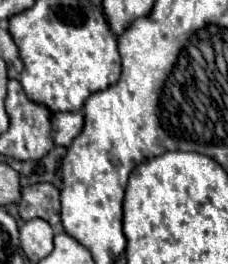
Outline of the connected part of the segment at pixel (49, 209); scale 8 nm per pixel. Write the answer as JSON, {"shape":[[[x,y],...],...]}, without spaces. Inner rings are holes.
{"shape":[[[37,183],[21,189],[19,215],[23,221],[41,217],[49,225],[59,225],[59,189],[51,183]]]}

